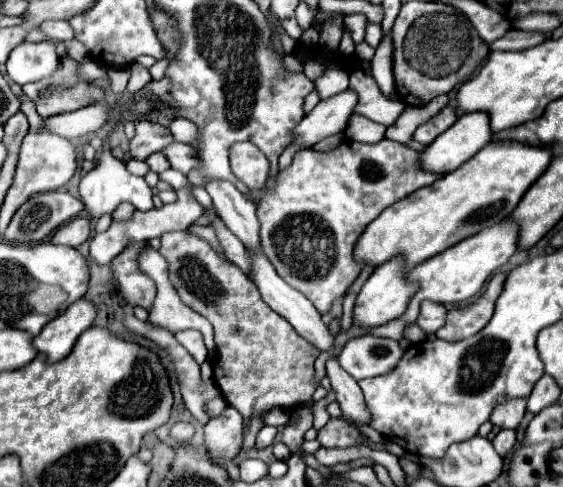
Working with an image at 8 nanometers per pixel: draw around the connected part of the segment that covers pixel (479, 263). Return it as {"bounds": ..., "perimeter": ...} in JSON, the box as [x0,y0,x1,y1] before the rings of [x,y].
{"bounds":[314,220,517,383],"perimeter":[[[503,220],[501,224],[495,224],[493,228],[485,228],[485,232],[477,232],[477,236],[471,236],[469,240],[461,240],[461,244],[455,244],[453,248],[447,248],[445,252],[441,252],[441,256],[433,256],[433,260],[427,260],[425,264],[421,264],[421,268],[413,268],[413,272],[409,272],[409,282],[415,282],[419,286],[419,290],[409,300],[405,314],[395,318],[393,322],[379,326],[379,328],[361,328],[352,324],[349,330],[337,334],[335,348],[329,352],[320,353],[316,359],[314,380],[318,383],[322,380],[326,375],[325,364],[327,360],[338,354],[351,338],[363,334],[375,334],[375,336],[383,336],[383,338],[401,340],[403,334],[405,334],[405,328],[417,322],[419,306],[421,306],[423,300],[431,300],[431,302],[437,302],[437,304],[457,304],[457,302],[473,298],[481,290],[483,282],[497,268],[501,268],[515,254],[515,250],[517,250],[517,228],[509,220]]]}

